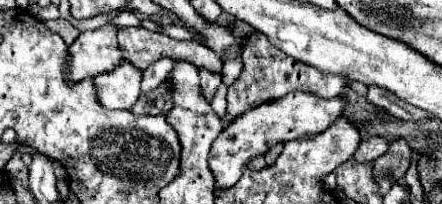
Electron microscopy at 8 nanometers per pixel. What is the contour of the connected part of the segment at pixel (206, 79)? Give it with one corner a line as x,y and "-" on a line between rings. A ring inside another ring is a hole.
199,68
199,76
201,76
201,90
205,94
205,100
211,102
217,86
221,84
221,76
219,74
213,74
213,72
205,70
205,68

